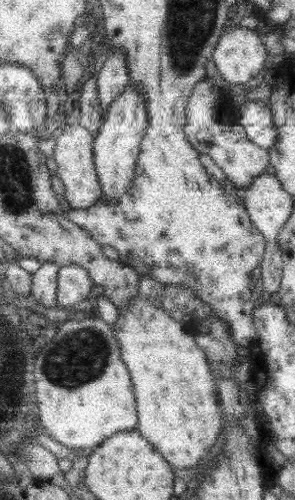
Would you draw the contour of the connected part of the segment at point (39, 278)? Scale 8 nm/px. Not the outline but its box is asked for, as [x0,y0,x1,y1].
[32,262,62,308]

